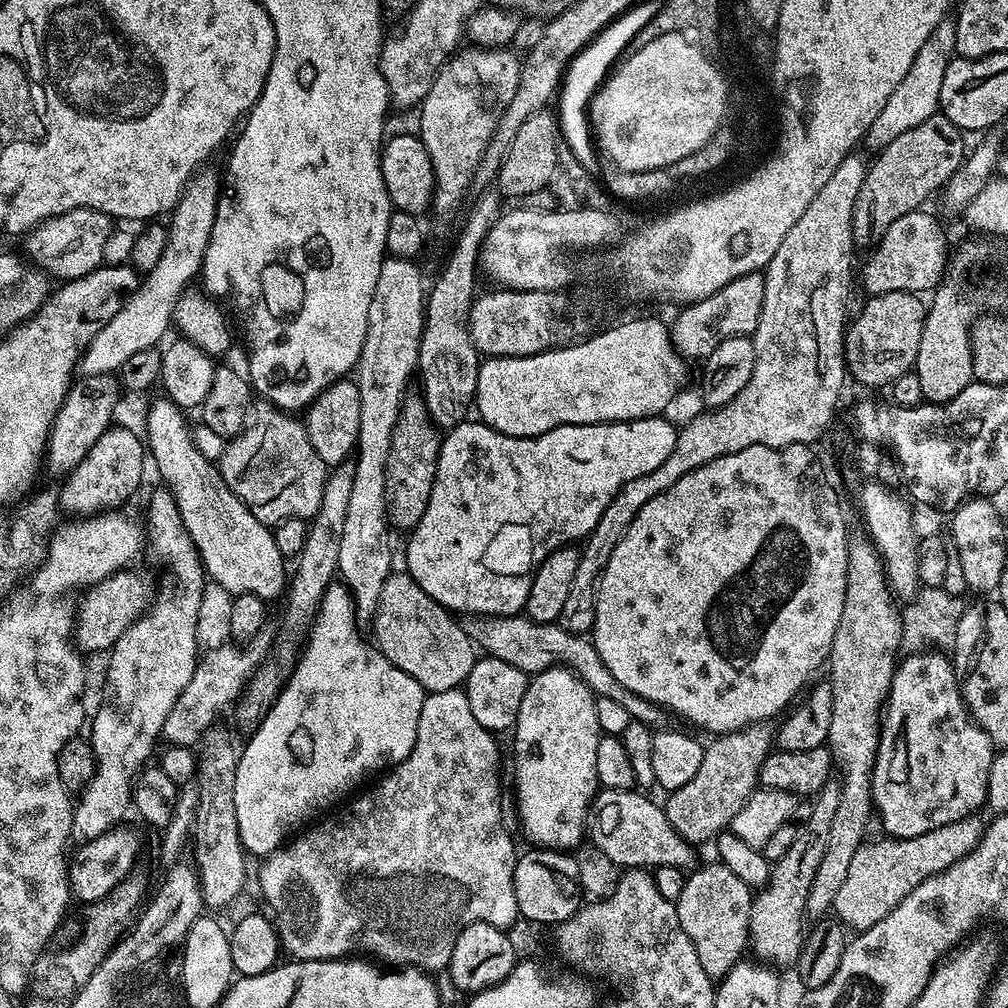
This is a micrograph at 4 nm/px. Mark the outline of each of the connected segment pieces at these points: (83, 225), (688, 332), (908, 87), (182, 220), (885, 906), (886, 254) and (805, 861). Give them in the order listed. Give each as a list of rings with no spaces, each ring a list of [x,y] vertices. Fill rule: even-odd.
[[[75,208],[66,214],[58,214],[54,218],[42,221],[39,226],[27,233],[25,240],[28,241],[24,244],[25,250],[28,251],[27,259],[32,259],[36,263],[33,265],[39,266],[49,277],[61,276],[59,279],[64,282],[82,278],[105,263],[104,251],[112,240],[112,224],[114,225],[113,217],[93,208]]]
[[[747,272],[742,278],[734,278],[734,282],[722,286],[722,290],[679,309],[681,312],[676,321],[670,324],[672,345],[681,356],[693,356],[696,362],[700,362],[716,349],[718,342],[726,342],[726,338],[735,336],[751,336],[762,314],[763,297],[764,277],[760,272]]]
[[[945,18],[926,38],[925,45],[918,50],[914,63],[898,84],[890,99],[876,116],[868,130],[867,141],[872,142],[873,149],[884,148],[894,138],[904,134],[906,130],[913,129],[926,118],[934,116],[940,107],[942,90],[942,74],[946,74],[946,66],[956,56],[956,22],[955,19]]]
[[[201,170],[189,180],[180,201],[172,209],[172,224],[167,225],[166,250],[162,258],[158,258],[158,266],[154,266],[154,270],[143,277],[139,288],[124,301],[122,310],[118,310],[118,314],[114,314],[114,318],[110,318],[110,322],[102,326],[102,330],[98,330],[98,334],[94,334],[89,342],[78,365],[84,376],[119,373],[122,362],[127,362],[135,352],[157,347],[169,335],[168,328],[170,332],[174,324],[172,312],[180,295],[191,285],[188,283],[200,276],[200,268],[206,258],[206,246],[210,246],[210,234],[214,230],[222,180],[217,173],[215,176],[208,171]]]
[[[979,815],[967,816],[914,838],[869,839],[861,844],[838,890],[838,898],[834,898],[832,903],[835,919],[852,930],[863,930],[882,922],[882,918],[886,918],[886,914],[890,914],[890,910],[894,910],[898,902],[906,898],[906,894],[926,882],[926,878],[946,871],[954,866],[954,862],[970,854],[974,846],[978,846],[986,827],[985,821],[980,819]]]
[[[923,211],[902,214],[902,218],[898,218],[898,222],[875,241],[868,261],[861,268],[859,265],[858,284],[865,288],[868,296],[891,292],[928,294],[944,279],[950,262],[948,240],[939,222]]]
[[[830,778],[811,801],[808,815],[803,817],[794,838],[794,846],[790,846],[790,850],[786,850],[786,854],[782,854],[782,858],[771,865],[767,884],[753,895],[748,927],[750,948],[757,952],[755,955],[761,961],[770,966],[795,965],[800,959],[806,939],[804,920],[806,921],[806,898],[810,894],[810,882],[814,882],[814,874],[818,874],[822,853],[830,838],[830,822],[840,803],[842,786],[839,779]]]

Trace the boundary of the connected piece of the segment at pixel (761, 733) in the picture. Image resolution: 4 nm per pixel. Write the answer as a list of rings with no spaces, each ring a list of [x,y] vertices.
[[[767,723],[751,724],[737,732],[725,732],[707,741],[698,771],[686,786],[667,793],[662,807],[670,826],[682,834],[688,843],[701,846],[715,841],[716,837],[731,825],[734,814],[746,806],[750,794],[760,784],[760,767],[774,748],[774,732]]]

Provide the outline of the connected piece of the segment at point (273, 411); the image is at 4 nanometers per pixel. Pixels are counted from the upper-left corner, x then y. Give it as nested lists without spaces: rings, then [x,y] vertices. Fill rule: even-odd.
[[[257,403],[243,430],[225,443],[224,453],[218,461],[226,486],[242,498],[254,518],[269,526],[295,516],[308,520],[322,506],[330,468],[318,458],[318,450],[310,446],[308,431],[296,418],[274,404]]]

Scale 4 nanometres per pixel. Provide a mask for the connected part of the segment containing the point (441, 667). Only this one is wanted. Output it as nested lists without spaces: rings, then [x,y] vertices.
[[[396,570],[386,578],[370,626],[376,630],[375,647],[394,662],[398,670],[417,680],[425,693],[460,688],[476,665],[477,645],[473,644],[466,630],[462,630],[460,620],[441,606],[440,601],[430,598],[407,571]]]

